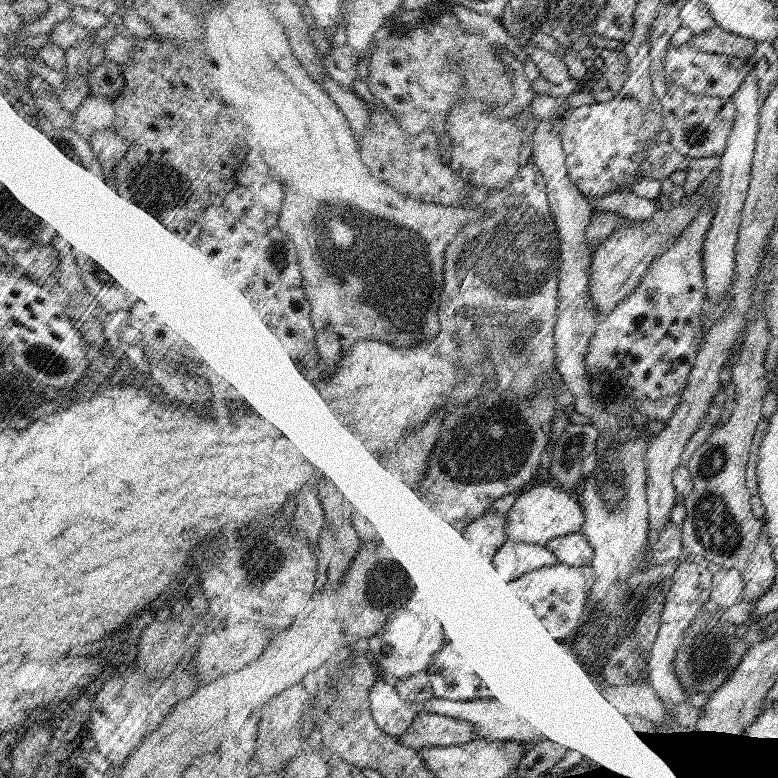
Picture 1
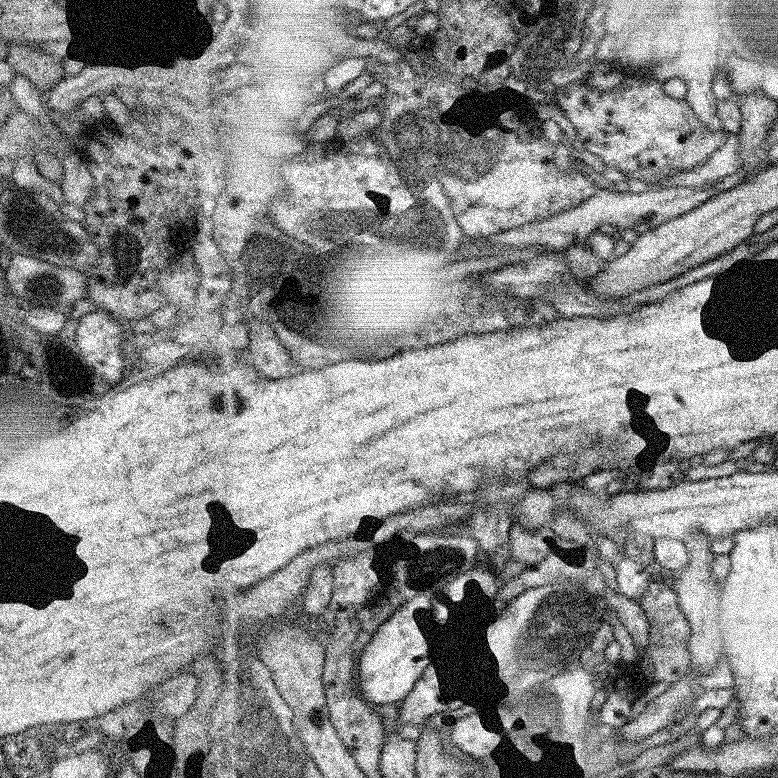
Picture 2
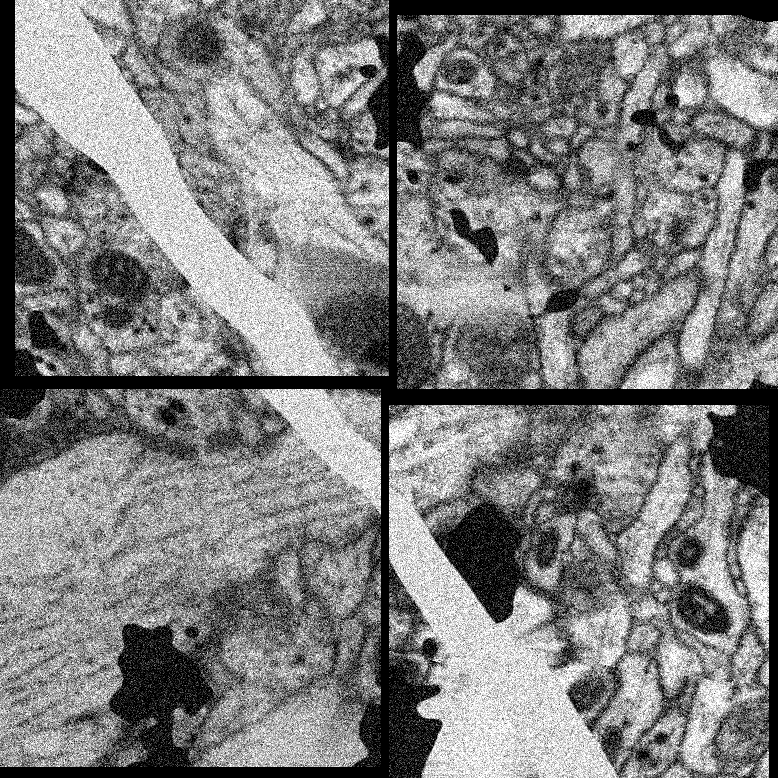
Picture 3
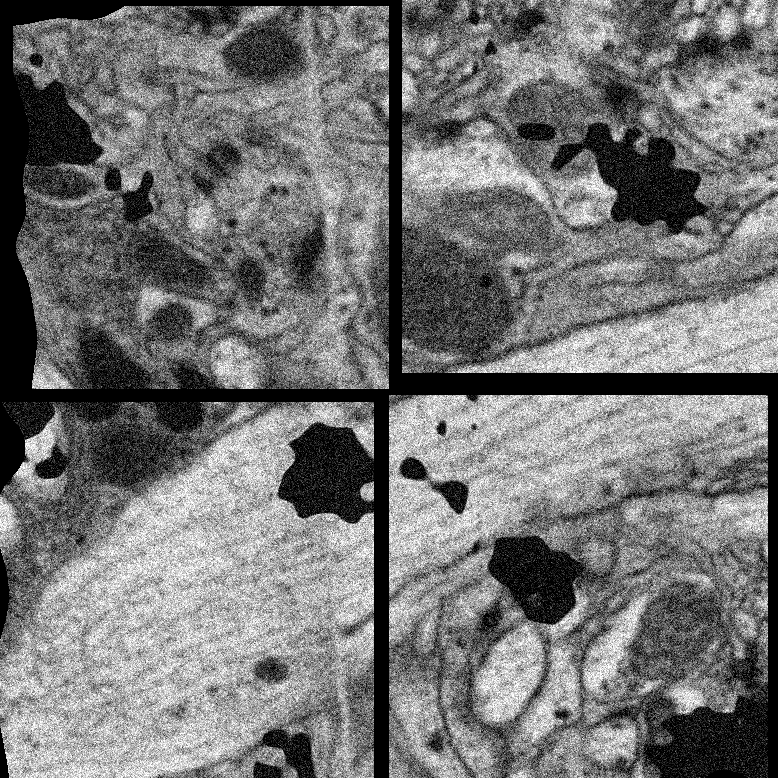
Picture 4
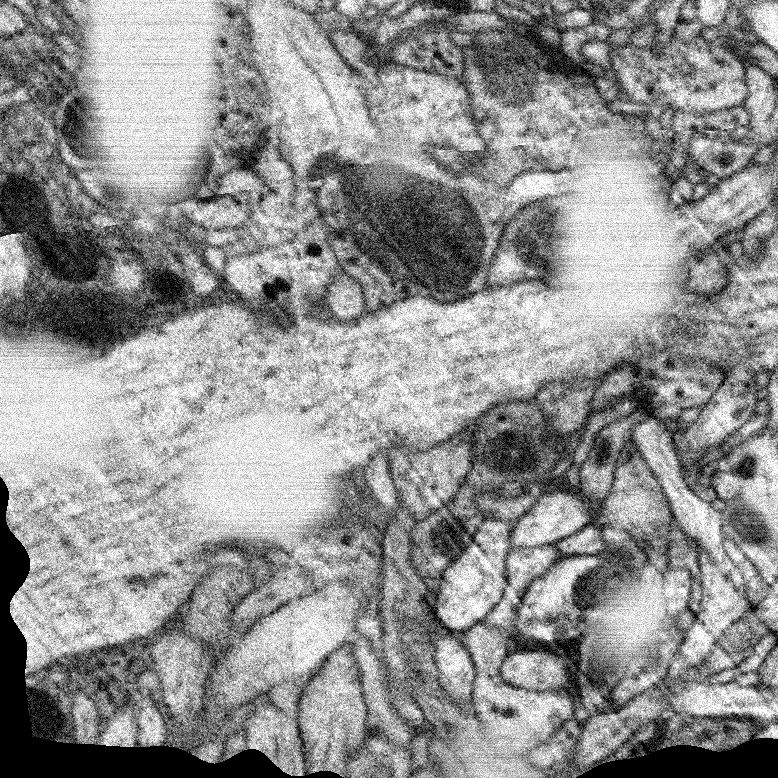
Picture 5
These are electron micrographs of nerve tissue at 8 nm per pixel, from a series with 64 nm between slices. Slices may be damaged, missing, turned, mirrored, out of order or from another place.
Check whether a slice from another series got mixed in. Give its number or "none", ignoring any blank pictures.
none

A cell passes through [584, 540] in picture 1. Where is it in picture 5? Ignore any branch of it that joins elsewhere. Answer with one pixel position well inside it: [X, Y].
[589, 541]

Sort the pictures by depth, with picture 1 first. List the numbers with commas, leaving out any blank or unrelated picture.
1, 3, 5, 2, 4

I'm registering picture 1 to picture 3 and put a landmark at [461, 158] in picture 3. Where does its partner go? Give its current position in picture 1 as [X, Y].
[475, 78]

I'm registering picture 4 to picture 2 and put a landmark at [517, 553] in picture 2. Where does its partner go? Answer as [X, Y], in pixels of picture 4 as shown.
[623, 562]

